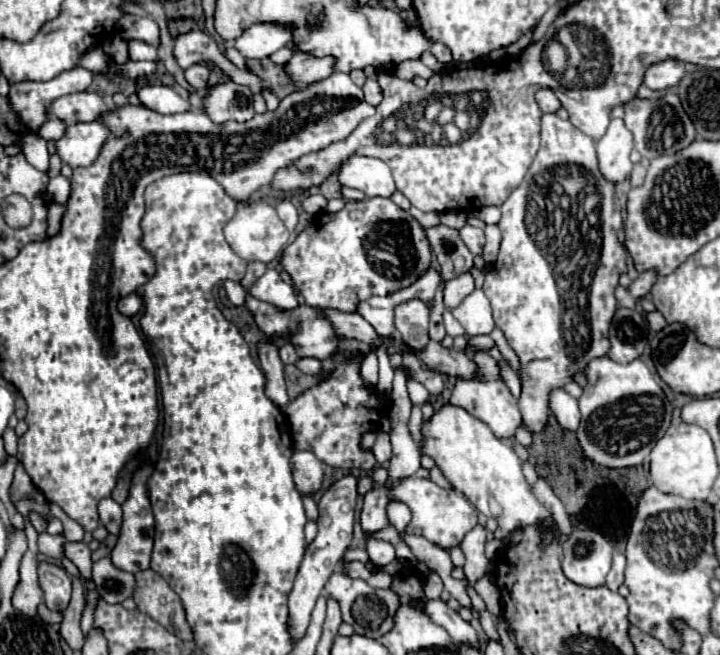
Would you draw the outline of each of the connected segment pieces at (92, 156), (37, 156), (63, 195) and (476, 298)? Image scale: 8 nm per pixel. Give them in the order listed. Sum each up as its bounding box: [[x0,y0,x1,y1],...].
[[55,121,109,167],[21,133,49,171],[45,175,71,205],[453,289,495,335]]

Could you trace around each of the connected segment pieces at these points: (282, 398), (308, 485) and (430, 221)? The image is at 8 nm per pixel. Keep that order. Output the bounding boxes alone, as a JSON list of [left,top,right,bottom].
[[259,343,289,409],[291,451,323,495],[411,209,441,229]]

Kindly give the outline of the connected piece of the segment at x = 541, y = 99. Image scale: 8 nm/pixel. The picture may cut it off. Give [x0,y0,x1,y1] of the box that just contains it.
[535,89,561,113]

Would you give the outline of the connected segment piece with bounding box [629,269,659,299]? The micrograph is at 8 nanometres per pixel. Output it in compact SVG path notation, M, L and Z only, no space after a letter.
M649 269L649 271L645 271L645 273L641 273L633 283L631 283L631 287L629 287L629 291L631 291L631 295L635 297L635 299L641 299L641 297L645 297L649 291L651 291L651 287L655 285L655 281L657 281L657 271L653 271L653 269Z

